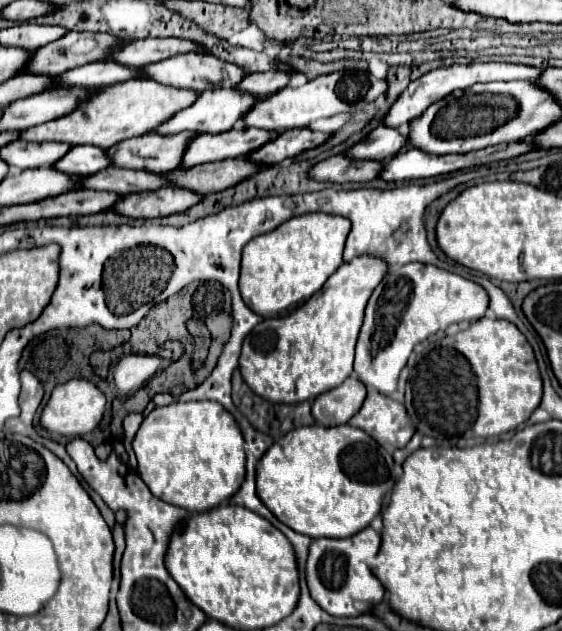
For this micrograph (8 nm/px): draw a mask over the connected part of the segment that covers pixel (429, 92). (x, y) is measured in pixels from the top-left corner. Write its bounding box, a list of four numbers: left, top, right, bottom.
[381,62,539,128]

